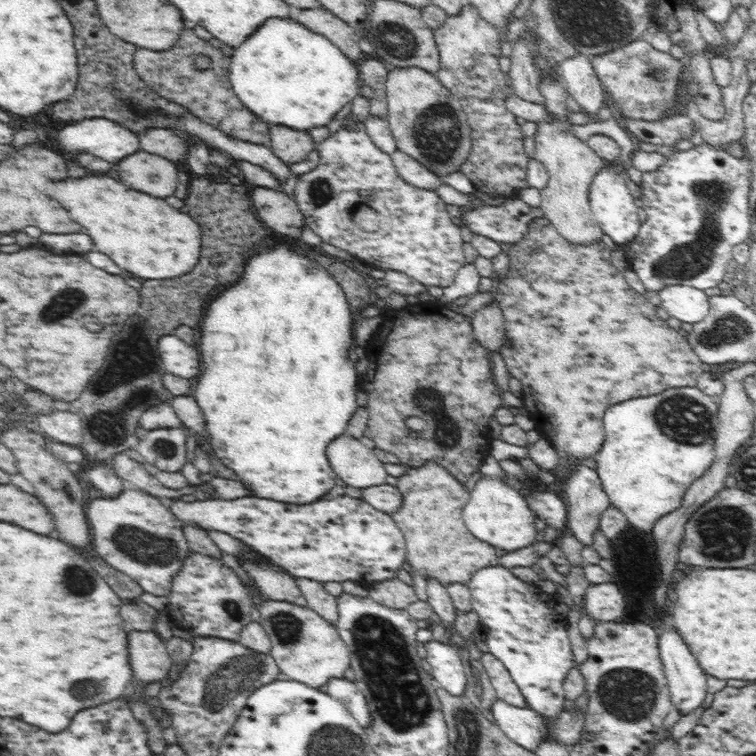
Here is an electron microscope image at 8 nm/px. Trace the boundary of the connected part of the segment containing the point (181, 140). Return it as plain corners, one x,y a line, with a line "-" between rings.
147,128
139,134
140,151
163,156
173,163
184,160
187,154
187,140
172,129

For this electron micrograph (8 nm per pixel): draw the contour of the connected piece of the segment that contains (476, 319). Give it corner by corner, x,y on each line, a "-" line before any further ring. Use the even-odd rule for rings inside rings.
495,300
475,310
470,325
474,339
486,347
490,355
499,352
505,342
505,322
502,309

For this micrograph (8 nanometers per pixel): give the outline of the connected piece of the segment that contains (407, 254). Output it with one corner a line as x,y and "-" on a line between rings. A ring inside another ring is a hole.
360,121
354,128
340,127
339,130
331,133
328,138
317,144
315,149
319,152
321,163
314,168
314,170
306,172
306,174
299,175
295,183
296,188
294,200
296,201
300,212
302,212
305,216
305,222
307,225
318,236
320,236
323,241
329,242
332,246
336,246
336,248
346,250
346,252
349,252
354,258
364,261
365,264
369,265
371,268
378,268
385,271
394,270
403,272
426,286
445,287
450,286
455,281
458,269
462,268
462,266
466,264
466,258
464,257
464,253
462,253
463,241
462,236
460,235
460,226
456,226
454,222
452,222
452,216
450,216
450,214
446,211
446,204
443,203
435,190
413,187
410,183
406,183
406,180
402,179
392,162
391,155
388,155
386,152
383,152
380,148
376,147
376,144
374,144
374,142
370,139
370,136
366,133
366,129
362,121
-
356,204
366,204
374,208
374,210
378,211
378,213
384,214
384,224
380,226
380,230
376,230
376,232
362,232
362,234
358,234
358,228
352,228
352,224
350,224
350,212
352,212
352,208
354,208

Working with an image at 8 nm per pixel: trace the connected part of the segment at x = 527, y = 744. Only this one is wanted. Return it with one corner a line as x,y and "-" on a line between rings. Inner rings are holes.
497,699
492,704
491,713
494,716
494,720
496,720
496,724
502,729
502,732
504,732
510,740
522,746
522,748
527,751
535,752
536,747
544,739
556,739
556,741
562,741
564,745
570,747
581,742
585,710
577,711
573,709
572,700
566,703
564,708
562,708
562,712
558,712
556,718
545,718
545,716
541,716
541,714
538,714
533,708
528,706
524,708
515,707
514,705
504,702
502,699

